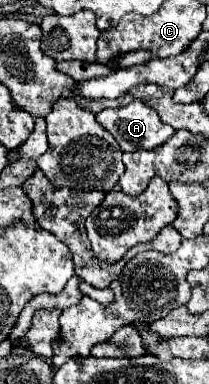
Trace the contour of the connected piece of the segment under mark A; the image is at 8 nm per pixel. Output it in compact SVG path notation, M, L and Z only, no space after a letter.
M131 101L119 109L103 109L97 121L115 137L121 151L153 149L163 145L175 129L165 125L157 111L143 101Z

